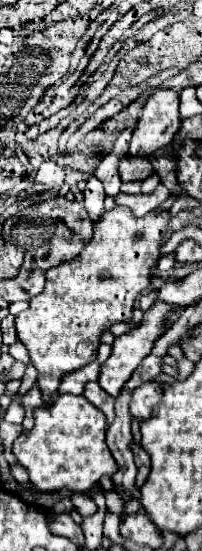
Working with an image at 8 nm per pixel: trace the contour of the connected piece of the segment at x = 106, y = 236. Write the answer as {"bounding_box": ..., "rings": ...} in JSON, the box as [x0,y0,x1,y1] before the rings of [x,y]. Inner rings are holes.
{"bounding_box":[17,206,169,404],"rings":[[[115,206],[111,212],[103,212],[101,222],[95,224],[93,240],[85,246],[81,256],[73,262],[65,262],[47,272],[45,290],[31,300],[27,312],[17,314],[17,338],[25,344],[31,364],[37,368],[37,388],[41,390],[43,402],[51,404],[53,394],[57,392],[61,378],[69,372],[79,370],[81,366],[95,360],[99,338],[115,322],[129,322],[133,316],[133,304],[137,296],[151,284],[151,268],[159,260],[161,238],[167,232],[169,212],[149,212],[145,218],[135,218],[133,212],[125,206]]]}

